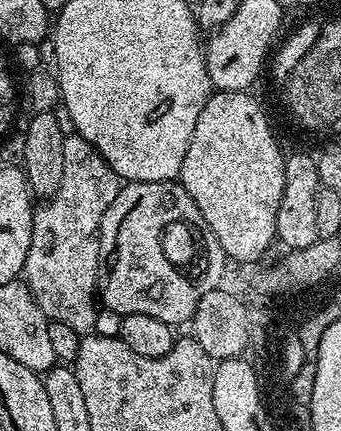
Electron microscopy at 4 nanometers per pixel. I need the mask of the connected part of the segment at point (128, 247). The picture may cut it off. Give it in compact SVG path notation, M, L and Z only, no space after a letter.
M165 180L164 182L126 182L121 185L112 198L112 206L104 210L104 218L100 222L98 231L98 259L100 261L100 300L108 310L116 310L120 315L128 314L152 314L152 318L160 318L160 322L168 322L175 326L181 326L182 323L193 321L196 306L200 306L200 298L208 294L212 289L219 287L223 283L222 275L226 272L228 257L220 242L216 242L216 234L212 234L212 226L204 222L204 214L192 202L189 194L183 190L181 183Z

